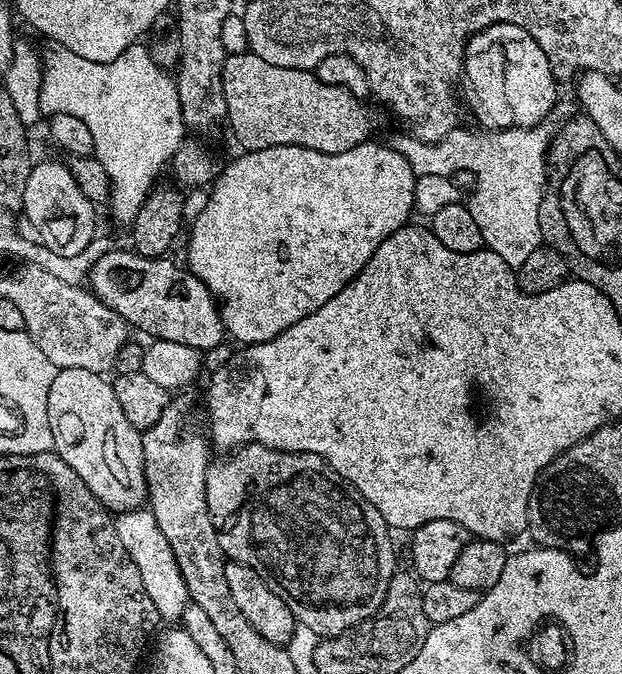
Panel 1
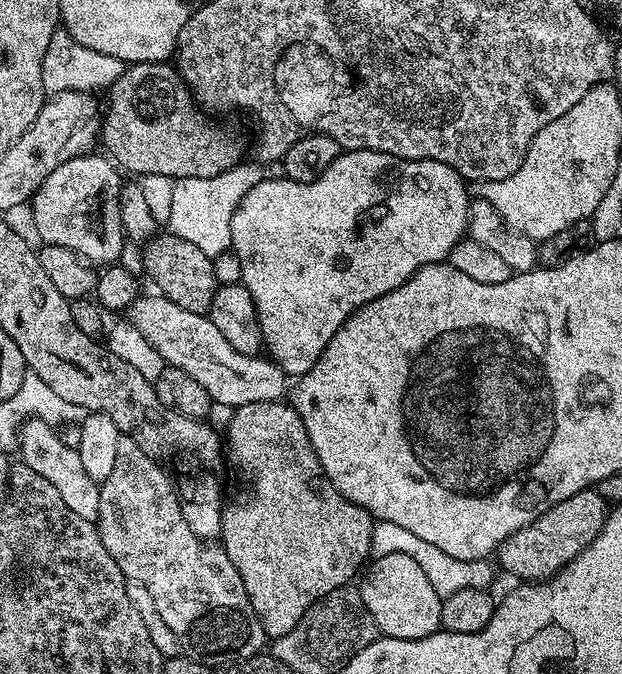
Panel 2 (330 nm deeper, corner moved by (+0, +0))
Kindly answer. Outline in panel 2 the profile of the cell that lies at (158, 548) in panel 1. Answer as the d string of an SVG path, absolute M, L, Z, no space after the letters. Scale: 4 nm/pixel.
M44 418L24 420L19 429L19 448L20 456L32 476L40 476L46 482L50 482L50 486L54 486L54 490L62 494L62 502L66 502L66 506L70 506L74 514L93 522L99 521L100 484L92 480L82 466L79 451L66 446L66 442L62 442L59 431L48 420Z

